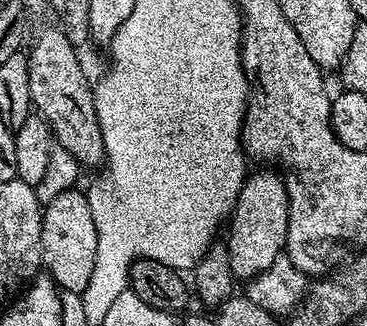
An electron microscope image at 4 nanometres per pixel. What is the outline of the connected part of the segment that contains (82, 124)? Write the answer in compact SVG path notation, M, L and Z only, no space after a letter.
M63 29L44 30L36 38L32 50L28 54L28 67L30 68L30 96L35 113L38 113L48 121L52 127L55 141L66 148L81 167L99 167L104 162L104 145L102 144L102 128L98 124L96 115L96 100L94 97L94 86L84 75L84 66L80 63L77 47L73 46L71 40L67 38Z

